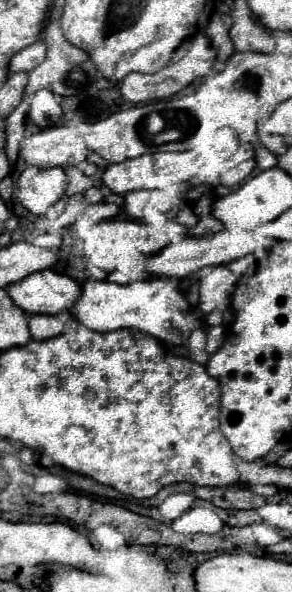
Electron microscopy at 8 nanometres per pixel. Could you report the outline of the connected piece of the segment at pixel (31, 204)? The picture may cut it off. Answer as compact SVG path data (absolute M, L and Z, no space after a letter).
M26 167L16 181L16 195L32 215L44 215L66 189L66 173L62 167Z

